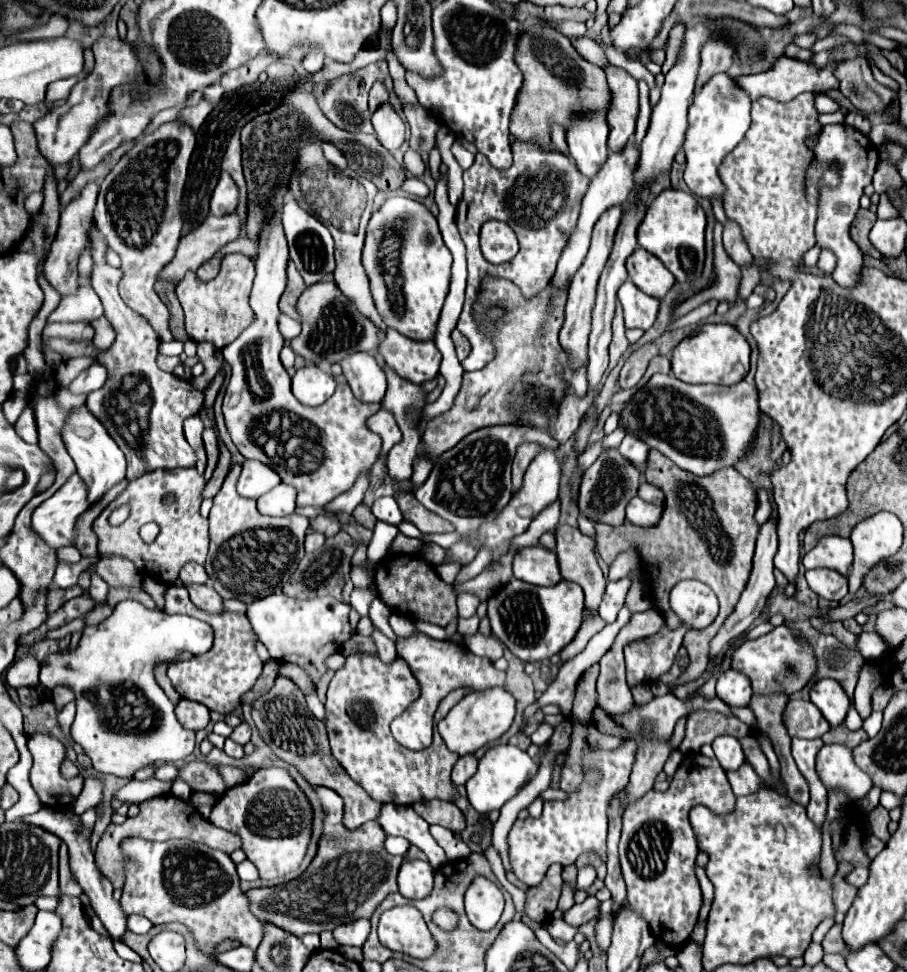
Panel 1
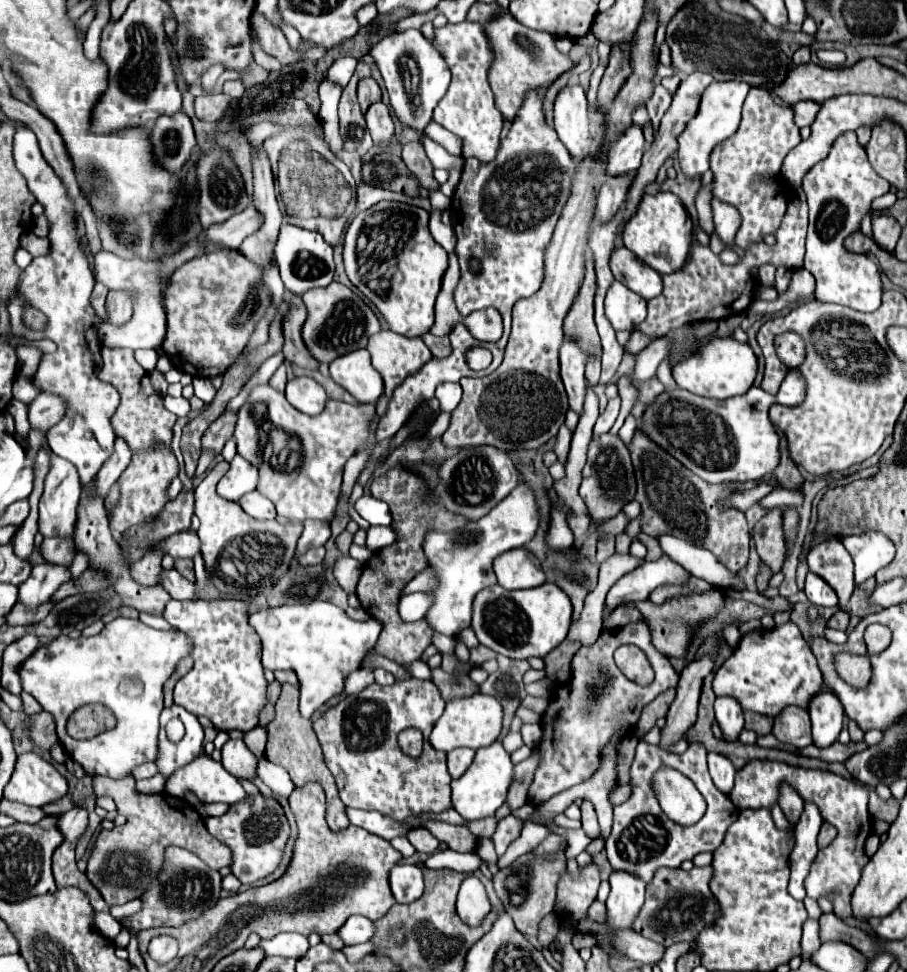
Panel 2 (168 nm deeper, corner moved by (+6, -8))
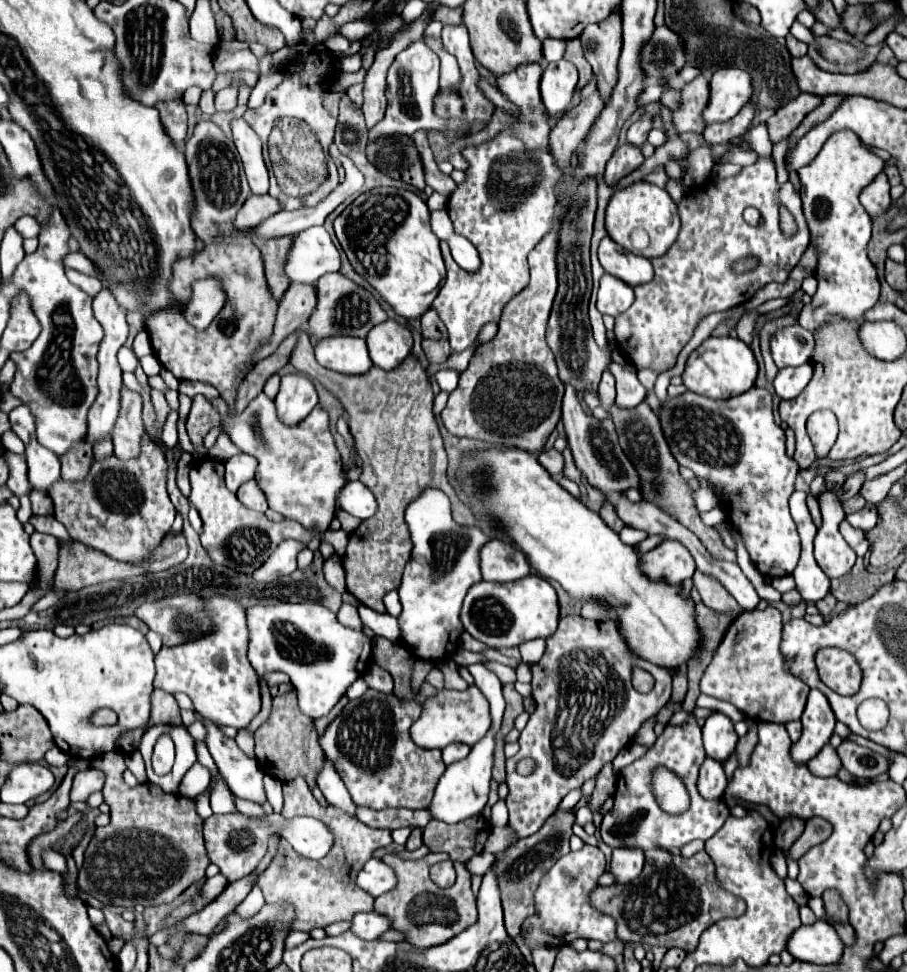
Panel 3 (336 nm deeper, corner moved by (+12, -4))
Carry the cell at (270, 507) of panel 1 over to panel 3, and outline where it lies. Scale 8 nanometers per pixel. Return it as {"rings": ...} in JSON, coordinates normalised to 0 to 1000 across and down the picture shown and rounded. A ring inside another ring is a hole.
{"rings":[[[282,493],[269,497],[265,503],[262,503],[262,513],[273,522],[273,524],[280,524],[280,526],[293,526],[295,524],[295,515],[293,515],[293,509],[291,505],[282,499]]]}

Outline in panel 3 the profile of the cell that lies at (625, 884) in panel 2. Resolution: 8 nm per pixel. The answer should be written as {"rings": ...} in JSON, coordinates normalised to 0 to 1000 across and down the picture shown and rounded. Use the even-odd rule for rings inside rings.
{"rings":[[[675,873],[673,896],[679,900],[684,910],[695,908],[706,900],[710,890],[710,876],[708,873]]]}

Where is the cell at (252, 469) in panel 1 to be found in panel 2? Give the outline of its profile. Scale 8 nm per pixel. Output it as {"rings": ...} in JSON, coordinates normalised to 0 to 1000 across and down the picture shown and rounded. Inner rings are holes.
{"rings":[[[260,468],[254,476],[254,485],[240,497],[240,509],[251,515],[265,515],[267,509],[282,505],[284,501],[284,483],[276,474]]]}

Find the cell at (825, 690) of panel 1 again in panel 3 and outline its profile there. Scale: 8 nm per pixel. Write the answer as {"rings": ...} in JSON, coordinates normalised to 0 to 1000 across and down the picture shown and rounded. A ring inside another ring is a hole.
{"rings":[[[895,709],[884,734],[884,758],[871,771],[873,783],[880,787],[889,787],[895,779],[900,779],[917,758],[920,746],[922,738],[915,729],[913,719],[904,711]]]}

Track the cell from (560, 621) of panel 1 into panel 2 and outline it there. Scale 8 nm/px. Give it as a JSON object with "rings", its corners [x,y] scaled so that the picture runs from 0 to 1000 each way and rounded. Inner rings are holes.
{"rings":[[[600,600],[580,608],[558,608],[551,602],[538,604],[523,616],[520,647],[531,664],[538,668],[576,680],[587,676],[602,676],[626,653],[631,641],[628,614],[611,600]]]}

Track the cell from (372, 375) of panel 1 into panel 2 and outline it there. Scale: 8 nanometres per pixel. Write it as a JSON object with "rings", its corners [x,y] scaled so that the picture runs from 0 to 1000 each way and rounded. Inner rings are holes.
{"rings":[[[395,359],[364,373],[366,390],[379,398],[395,415],[415,415],[423,402],[419,384],[408,373],[408,363]]]}

